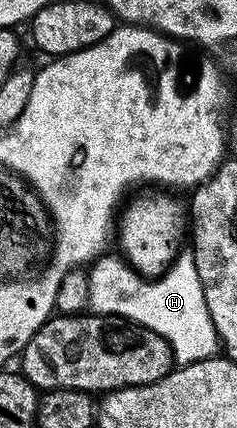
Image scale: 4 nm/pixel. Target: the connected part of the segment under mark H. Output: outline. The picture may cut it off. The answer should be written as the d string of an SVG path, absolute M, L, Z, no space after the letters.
M181 252L157 278L141 276L126 261L116 257L110 256L110 253L103 254L91 264L87 272L87 308L91 314L126 318L162 335L172 349L177 366L217 356L218 338L200 282L202 270L193 263L191 252Z

